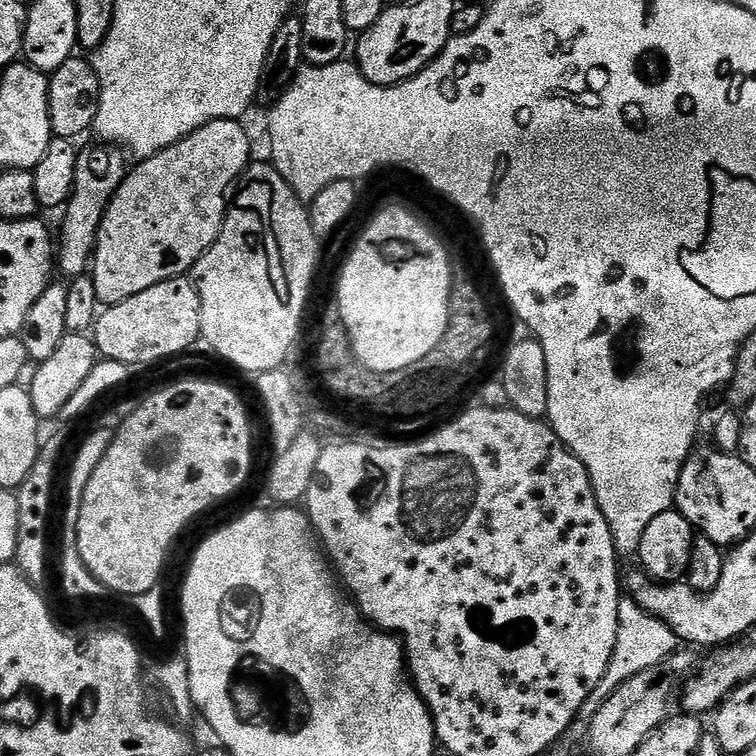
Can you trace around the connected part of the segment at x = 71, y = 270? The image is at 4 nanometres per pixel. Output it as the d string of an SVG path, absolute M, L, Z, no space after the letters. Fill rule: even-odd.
M99 147L79 149L72 196L62 212L64 225L60 228L60 236L64 241L61 244L59 241L58 244L58 268L59 271L61 268L68 278L83 276L89 271L90 261L96 250L96 235L100 229L104 211L108 209L108 203L114 198L118 186L122 186L126 175L125 157L111 147Z

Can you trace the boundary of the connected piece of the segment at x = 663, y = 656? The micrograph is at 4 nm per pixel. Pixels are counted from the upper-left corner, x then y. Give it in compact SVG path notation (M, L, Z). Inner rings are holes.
M631 598L621 599L618 606L618 638L614 646L614 654L610 654L610 666L602 682L598 682L598 686L590 694L590 698L582 702L575 722L568 728L567 739L583 741L588 735L588 727L592 725L592 719L598 714L598 710L602 710L602 706L611 698L614 690L622 686L622 682L630 682L634 674L642 674L642 670L650 670L663 660L668 660L678 651L681 644L682 641L676 637L674 630L670 630L670 626L666 626L666 622L643 612Z

